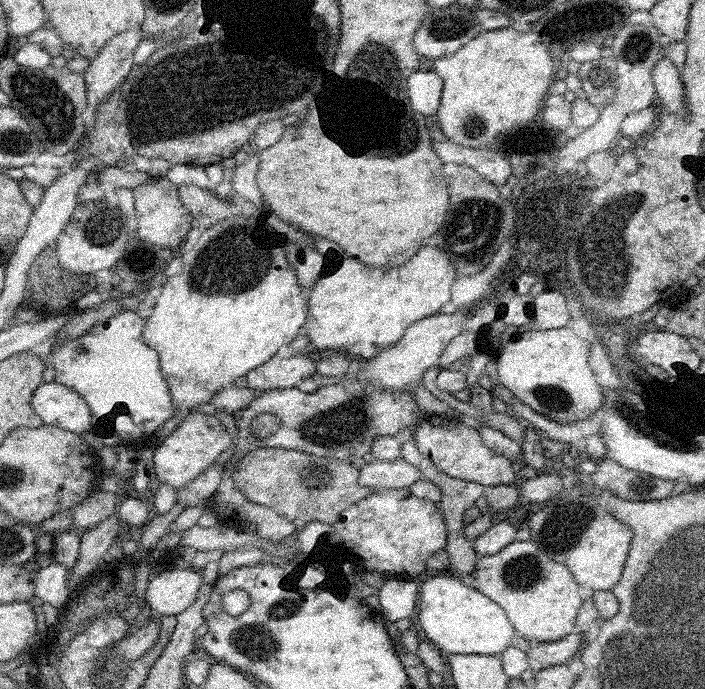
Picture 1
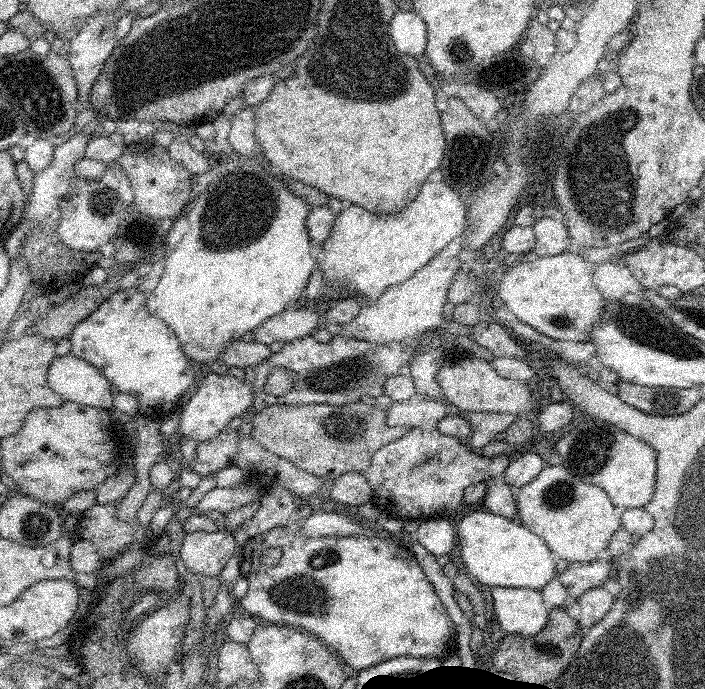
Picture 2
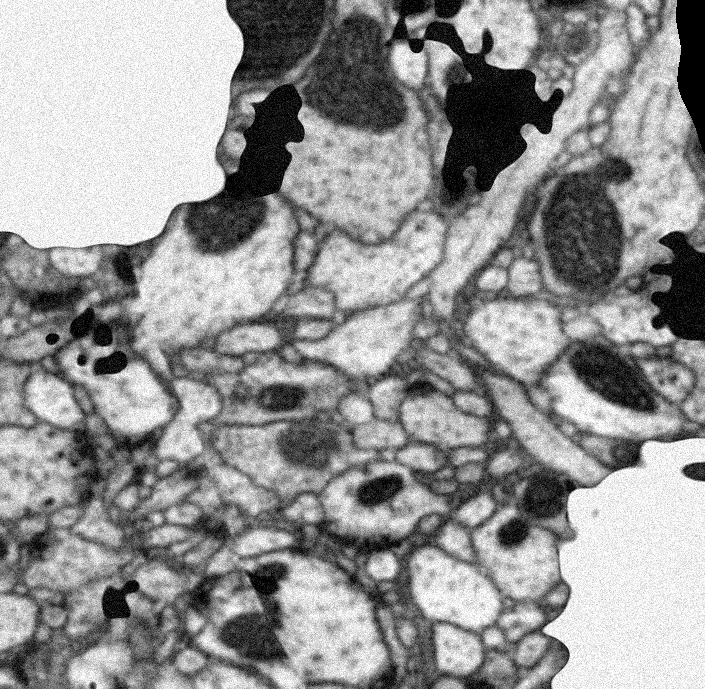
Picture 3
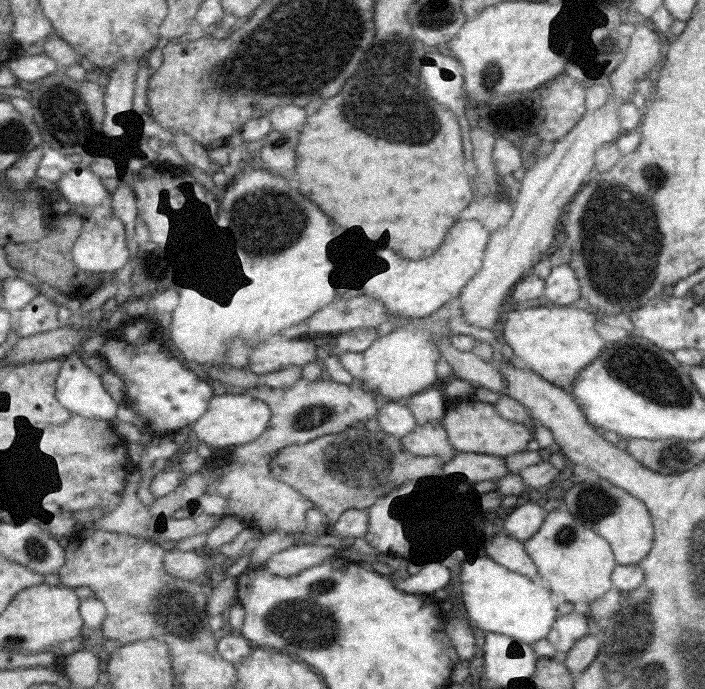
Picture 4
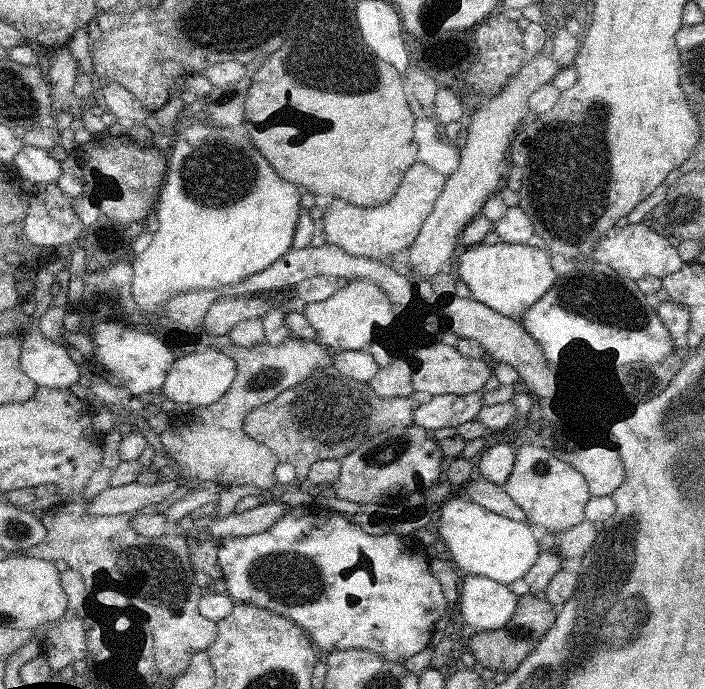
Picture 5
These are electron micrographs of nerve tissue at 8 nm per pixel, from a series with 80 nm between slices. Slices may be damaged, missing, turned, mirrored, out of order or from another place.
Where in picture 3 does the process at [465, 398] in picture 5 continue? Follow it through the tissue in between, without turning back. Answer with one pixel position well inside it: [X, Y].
[424, 458]

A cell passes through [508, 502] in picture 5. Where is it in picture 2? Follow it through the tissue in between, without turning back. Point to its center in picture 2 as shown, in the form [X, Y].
[498, 499]

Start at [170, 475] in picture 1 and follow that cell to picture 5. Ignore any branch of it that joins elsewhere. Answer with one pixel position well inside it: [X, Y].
[200, 379]

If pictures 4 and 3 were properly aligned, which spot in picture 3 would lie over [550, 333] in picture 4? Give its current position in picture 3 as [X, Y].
[508, 325]

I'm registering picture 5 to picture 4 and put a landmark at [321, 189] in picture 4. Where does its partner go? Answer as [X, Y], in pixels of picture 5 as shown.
[268, 144]

